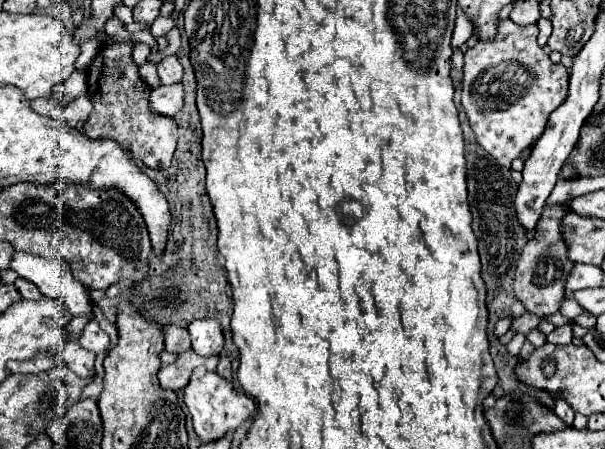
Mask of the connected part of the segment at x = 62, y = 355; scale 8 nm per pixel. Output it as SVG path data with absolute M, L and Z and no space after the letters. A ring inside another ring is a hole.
M69 341L65 347L55 351L55 359L59 365L69 367L77 377L87 377L95 373L95 353L83 349L77 341Z

